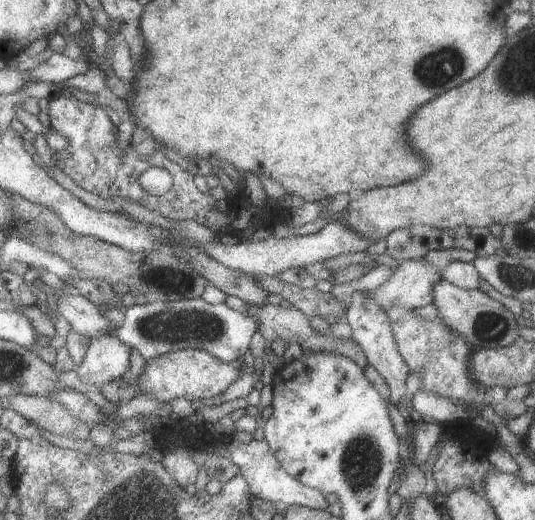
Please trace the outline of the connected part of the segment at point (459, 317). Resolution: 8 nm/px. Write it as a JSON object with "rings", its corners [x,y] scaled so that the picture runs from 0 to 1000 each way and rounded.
{"rings":[[[824,535],[807,550],[806,583],[821,600],[826,621],[862,646],[884,673],[946,667],[970,648],[970,629],[955,600],[893,554],[864,556]]]}

